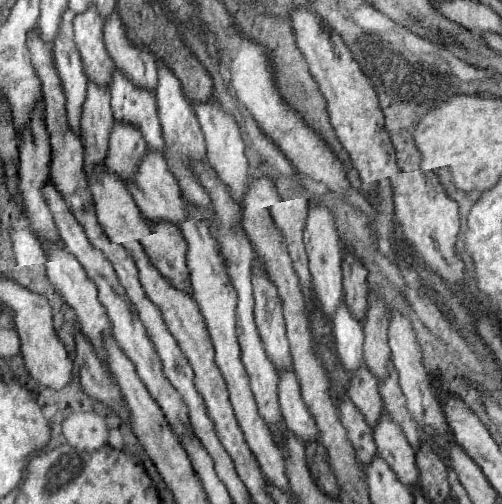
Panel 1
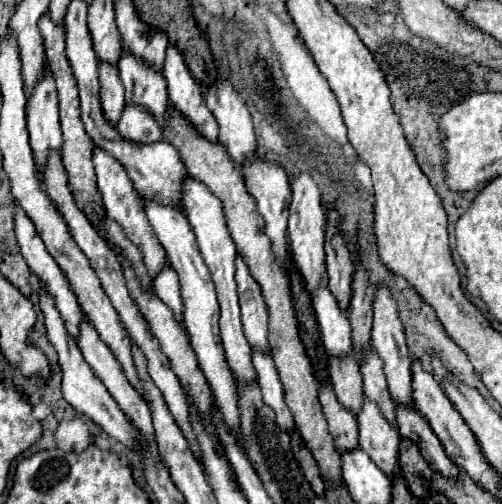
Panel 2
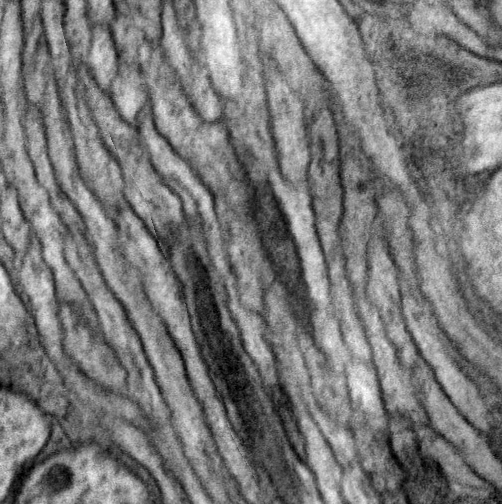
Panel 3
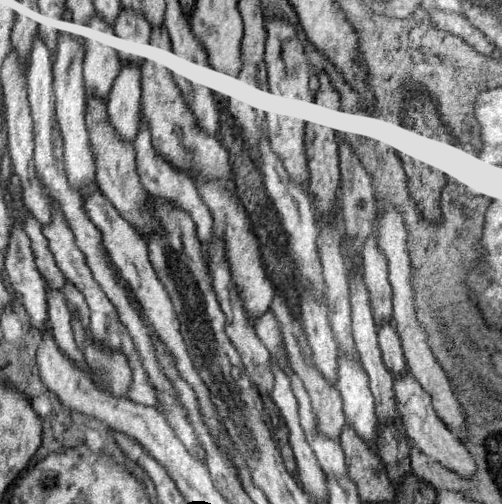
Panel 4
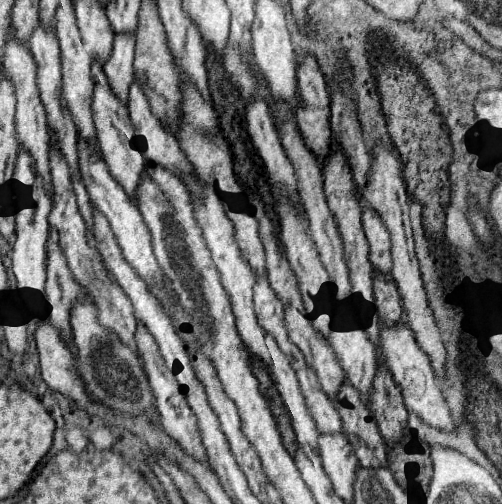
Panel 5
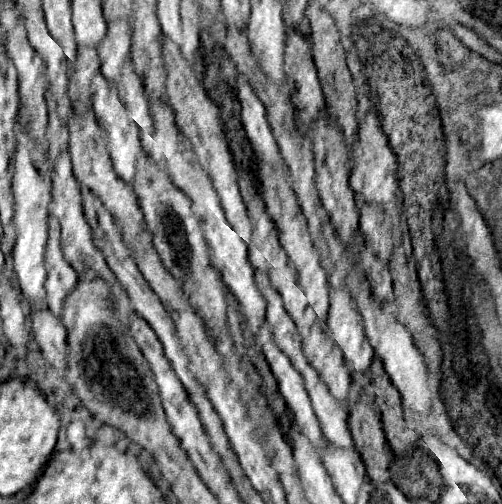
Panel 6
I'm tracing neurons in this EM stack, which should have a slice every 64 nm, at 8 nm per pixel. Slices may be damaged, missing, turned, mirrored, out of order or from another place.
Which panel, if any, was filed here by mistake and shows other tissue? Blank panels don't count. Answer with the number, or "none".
none

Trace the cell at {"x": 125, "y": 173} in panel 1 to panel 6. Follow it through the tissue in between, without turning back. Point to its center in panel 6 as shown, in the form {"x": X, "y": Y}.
{"x": 114, "y": 49}

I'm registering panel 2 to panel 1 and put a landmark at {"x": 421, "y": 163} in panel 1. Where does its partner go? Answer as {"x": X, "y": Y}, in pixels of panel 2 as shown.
{"x": 434, "y": 160}

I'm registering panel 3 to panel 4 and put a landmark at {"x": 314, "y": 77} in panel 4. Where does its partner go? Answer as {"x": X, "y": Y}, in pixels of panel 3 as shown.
{"x": 306, "y": 77}

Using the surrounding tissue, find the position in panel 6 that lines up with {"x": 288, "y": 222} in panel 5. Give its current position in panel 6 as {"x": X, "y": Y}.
{"x": 285, "y": 224}

